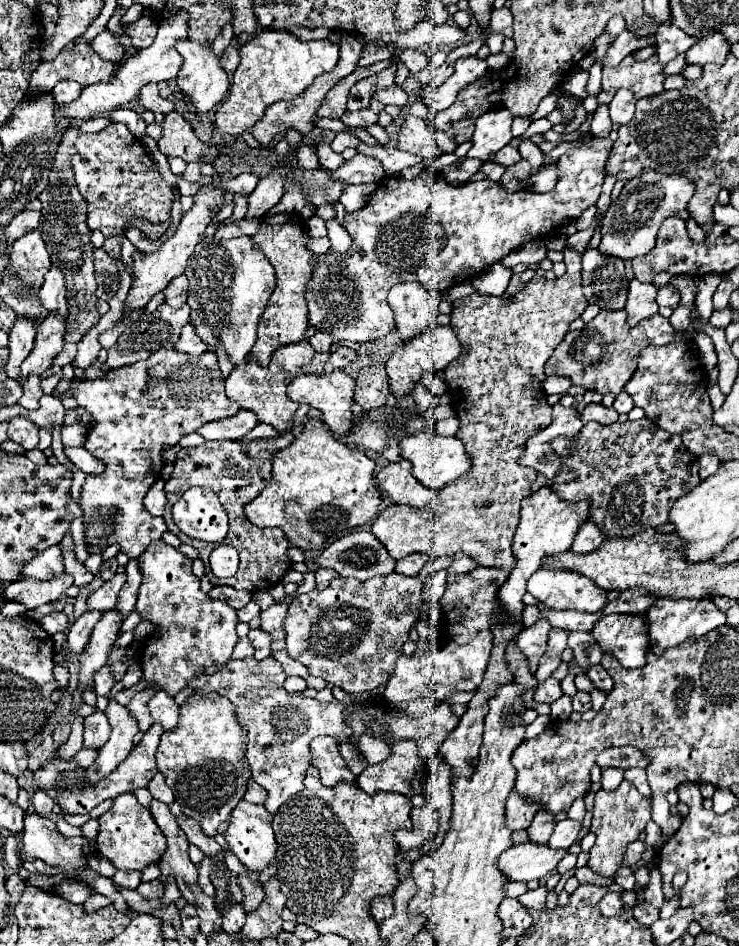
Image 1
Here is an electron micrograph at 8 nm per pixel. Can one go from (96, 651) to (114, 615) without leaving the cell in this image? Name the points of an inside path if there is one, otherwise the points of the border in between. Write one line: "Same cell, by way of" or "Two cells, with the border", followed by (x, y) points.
Same cell, by way of (101, 634)

